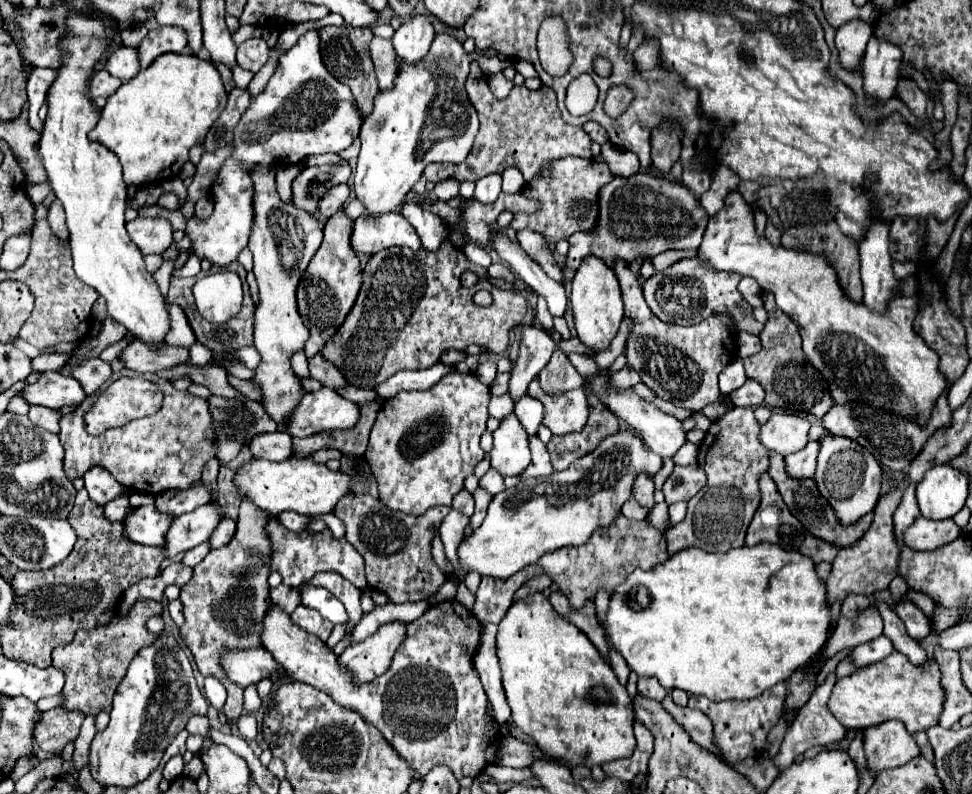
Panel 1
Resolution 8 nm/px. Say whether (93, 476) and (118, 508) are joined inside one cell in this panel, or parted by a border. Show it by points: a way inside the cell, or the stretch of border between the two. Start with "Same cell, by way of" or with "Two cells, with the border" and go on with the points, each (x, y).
Two cells, with the border (104, 507), (105, 504), (108, 504), (111, 500), (114, 500), (115, 498), (117, 498), (117, 496), (124, 494), (128, 489)

